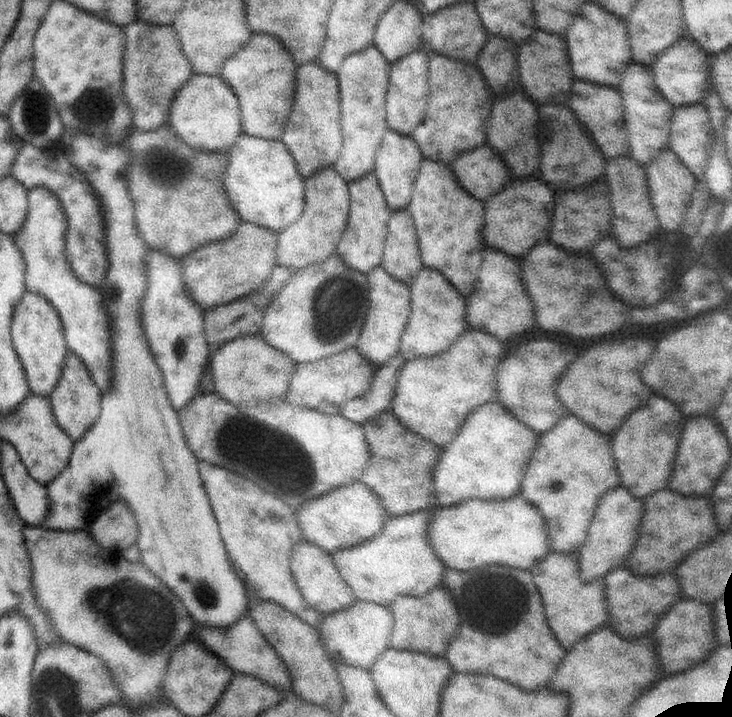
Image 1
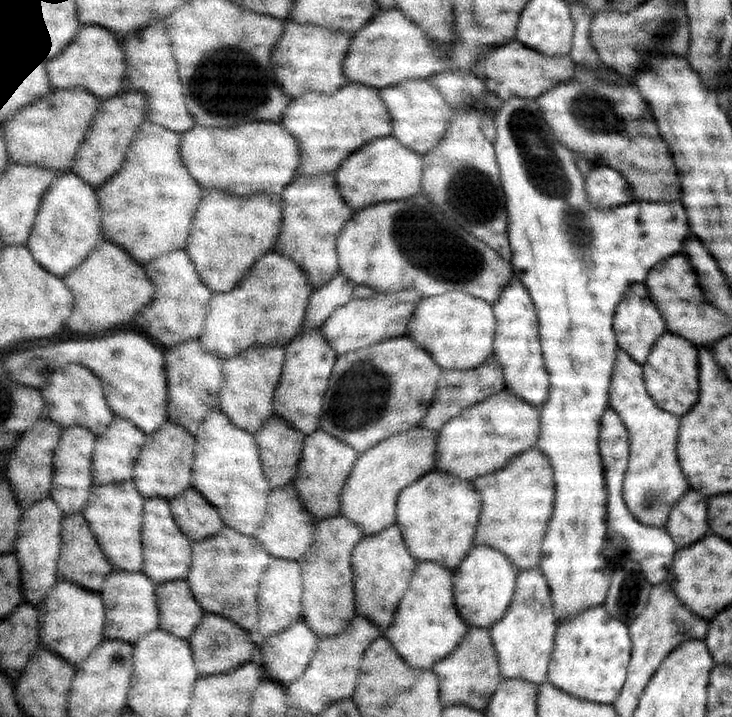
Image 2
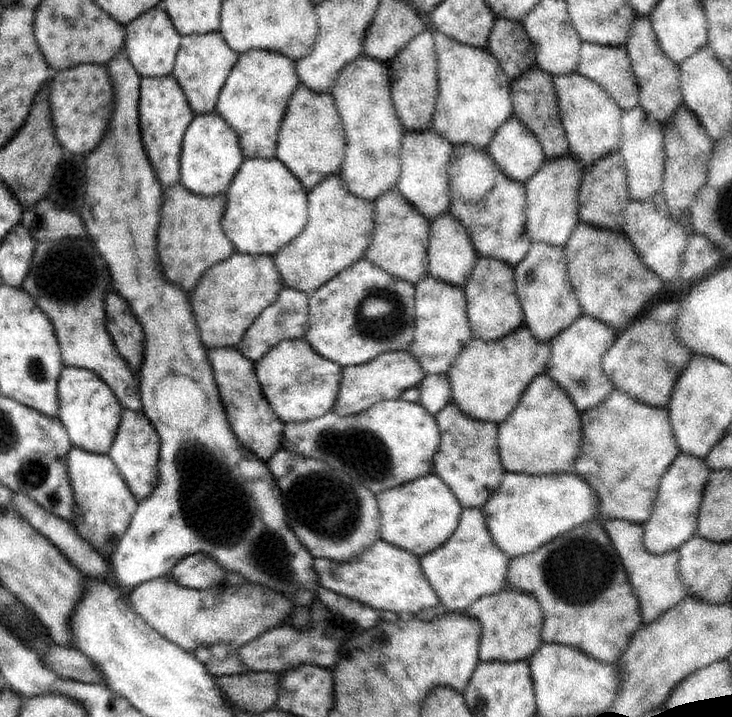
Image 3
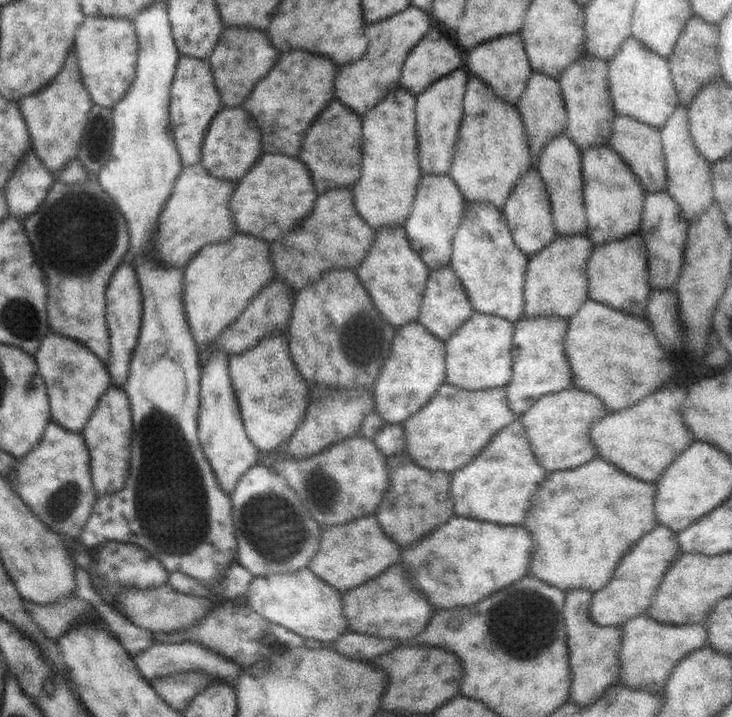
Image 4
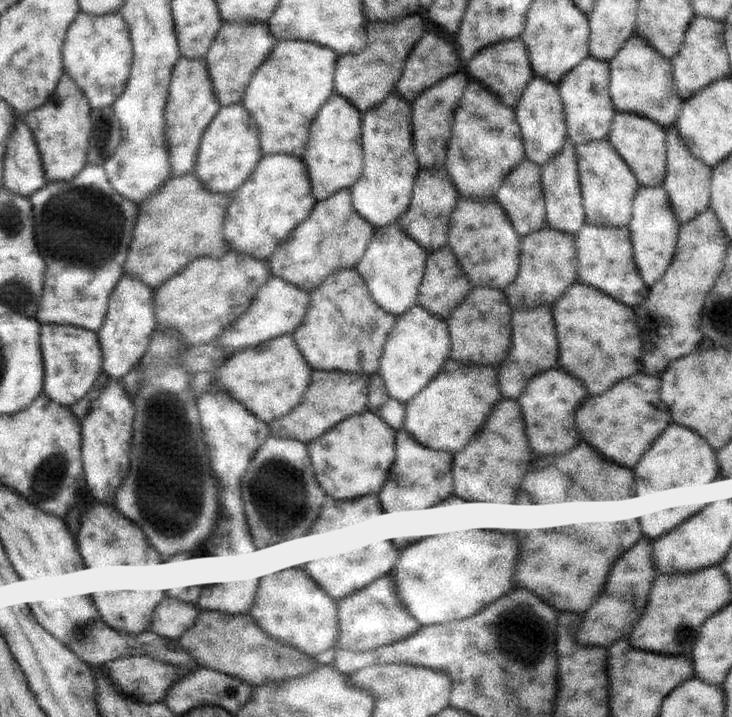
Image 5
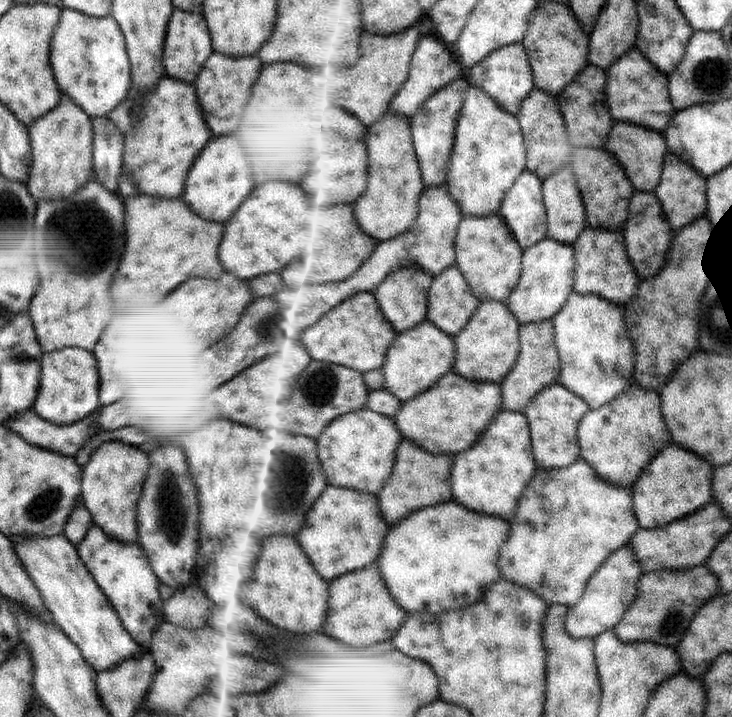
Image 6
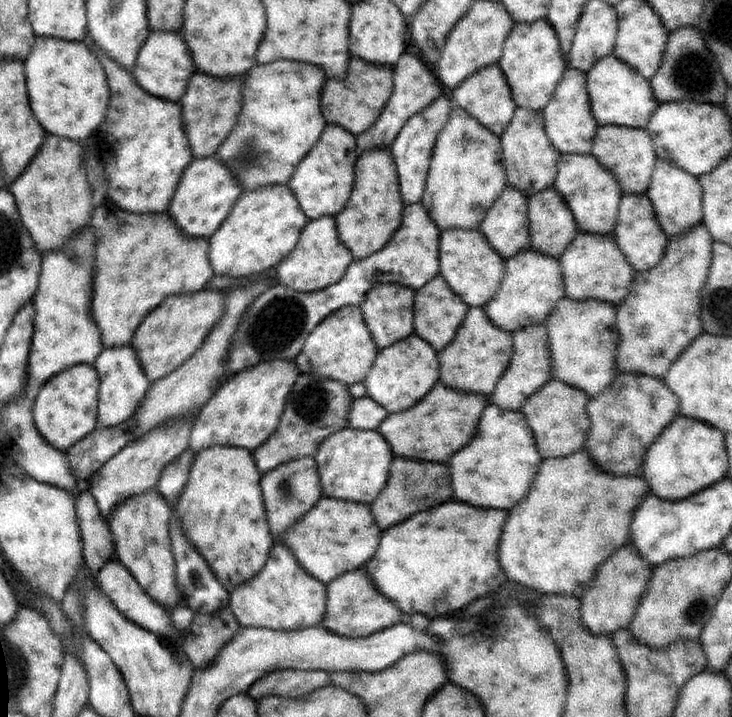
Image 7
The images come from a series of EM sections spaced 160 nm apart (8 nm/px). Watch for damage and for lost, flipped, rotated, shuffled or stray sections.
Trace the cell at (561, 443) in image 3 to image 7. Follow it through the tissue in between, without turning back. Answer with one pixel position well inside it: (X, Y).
(494, 473)

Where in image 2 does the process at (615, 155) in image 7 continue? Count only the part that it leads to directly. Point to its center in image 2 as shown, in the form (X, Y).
(77, 559)

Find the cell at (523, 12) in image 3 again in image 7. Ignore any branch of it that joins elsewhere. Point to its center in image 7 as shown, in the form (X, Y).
(533, 64)

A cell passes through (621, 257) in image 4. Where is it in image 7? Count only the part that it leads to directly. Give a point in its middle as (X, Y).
(596, 269)

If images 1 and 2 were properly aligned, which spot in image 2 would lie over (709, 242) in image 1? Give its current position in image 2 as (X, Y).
(6, 423)

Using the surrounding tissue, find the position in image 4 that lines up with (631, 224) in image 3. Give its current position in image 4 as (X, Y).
(645, 301)

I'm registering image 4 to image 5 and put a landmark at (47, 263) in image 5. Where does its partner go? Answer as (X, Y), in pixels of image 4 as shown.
(43, 276)

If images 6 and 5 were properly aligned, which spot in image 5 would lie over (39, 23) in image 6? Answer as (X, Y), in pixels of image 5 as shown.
(44, 23)

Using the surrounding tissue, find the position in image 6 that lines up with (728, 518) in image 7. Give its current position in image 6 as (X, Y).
(706, 546)

